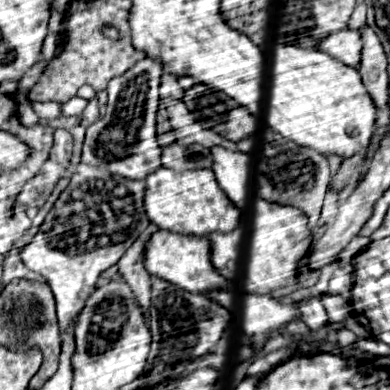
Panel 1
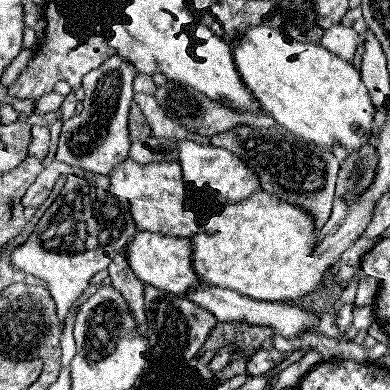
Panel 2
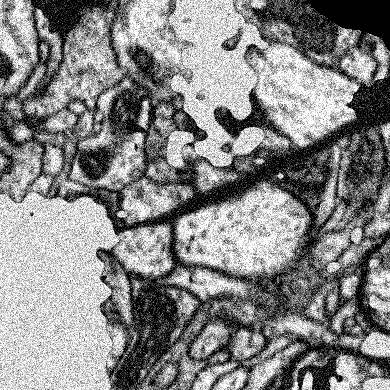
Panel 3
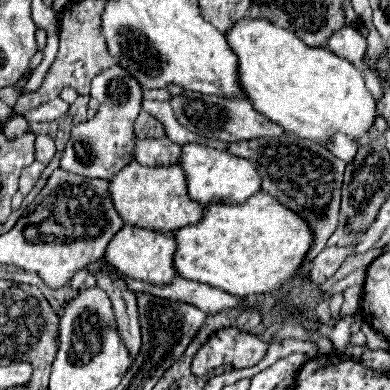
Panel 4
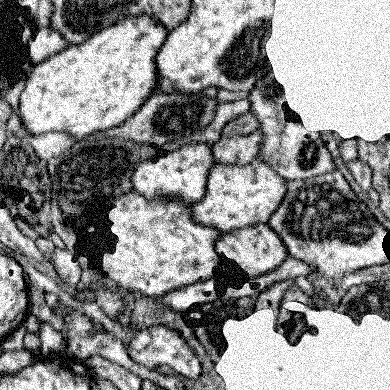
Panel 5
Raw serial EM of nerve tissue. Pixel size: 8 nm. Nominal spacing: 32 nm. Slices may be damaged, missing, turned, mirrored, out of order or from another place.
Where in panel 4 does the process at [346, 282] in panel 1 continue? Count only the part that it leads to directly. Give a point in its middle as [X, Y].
[352, 303]

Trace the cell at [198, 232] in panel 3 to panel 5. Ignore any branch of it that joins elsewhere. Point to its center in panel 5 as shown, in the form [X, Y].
[146, 248]

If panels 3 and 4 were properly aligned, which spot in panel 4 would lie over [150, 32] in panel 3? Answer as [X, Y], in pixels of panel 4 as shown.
[144, 19]

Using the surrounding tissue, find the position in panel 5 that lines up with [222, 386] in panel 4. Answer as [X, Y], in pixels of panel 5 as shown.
[167, 386]

